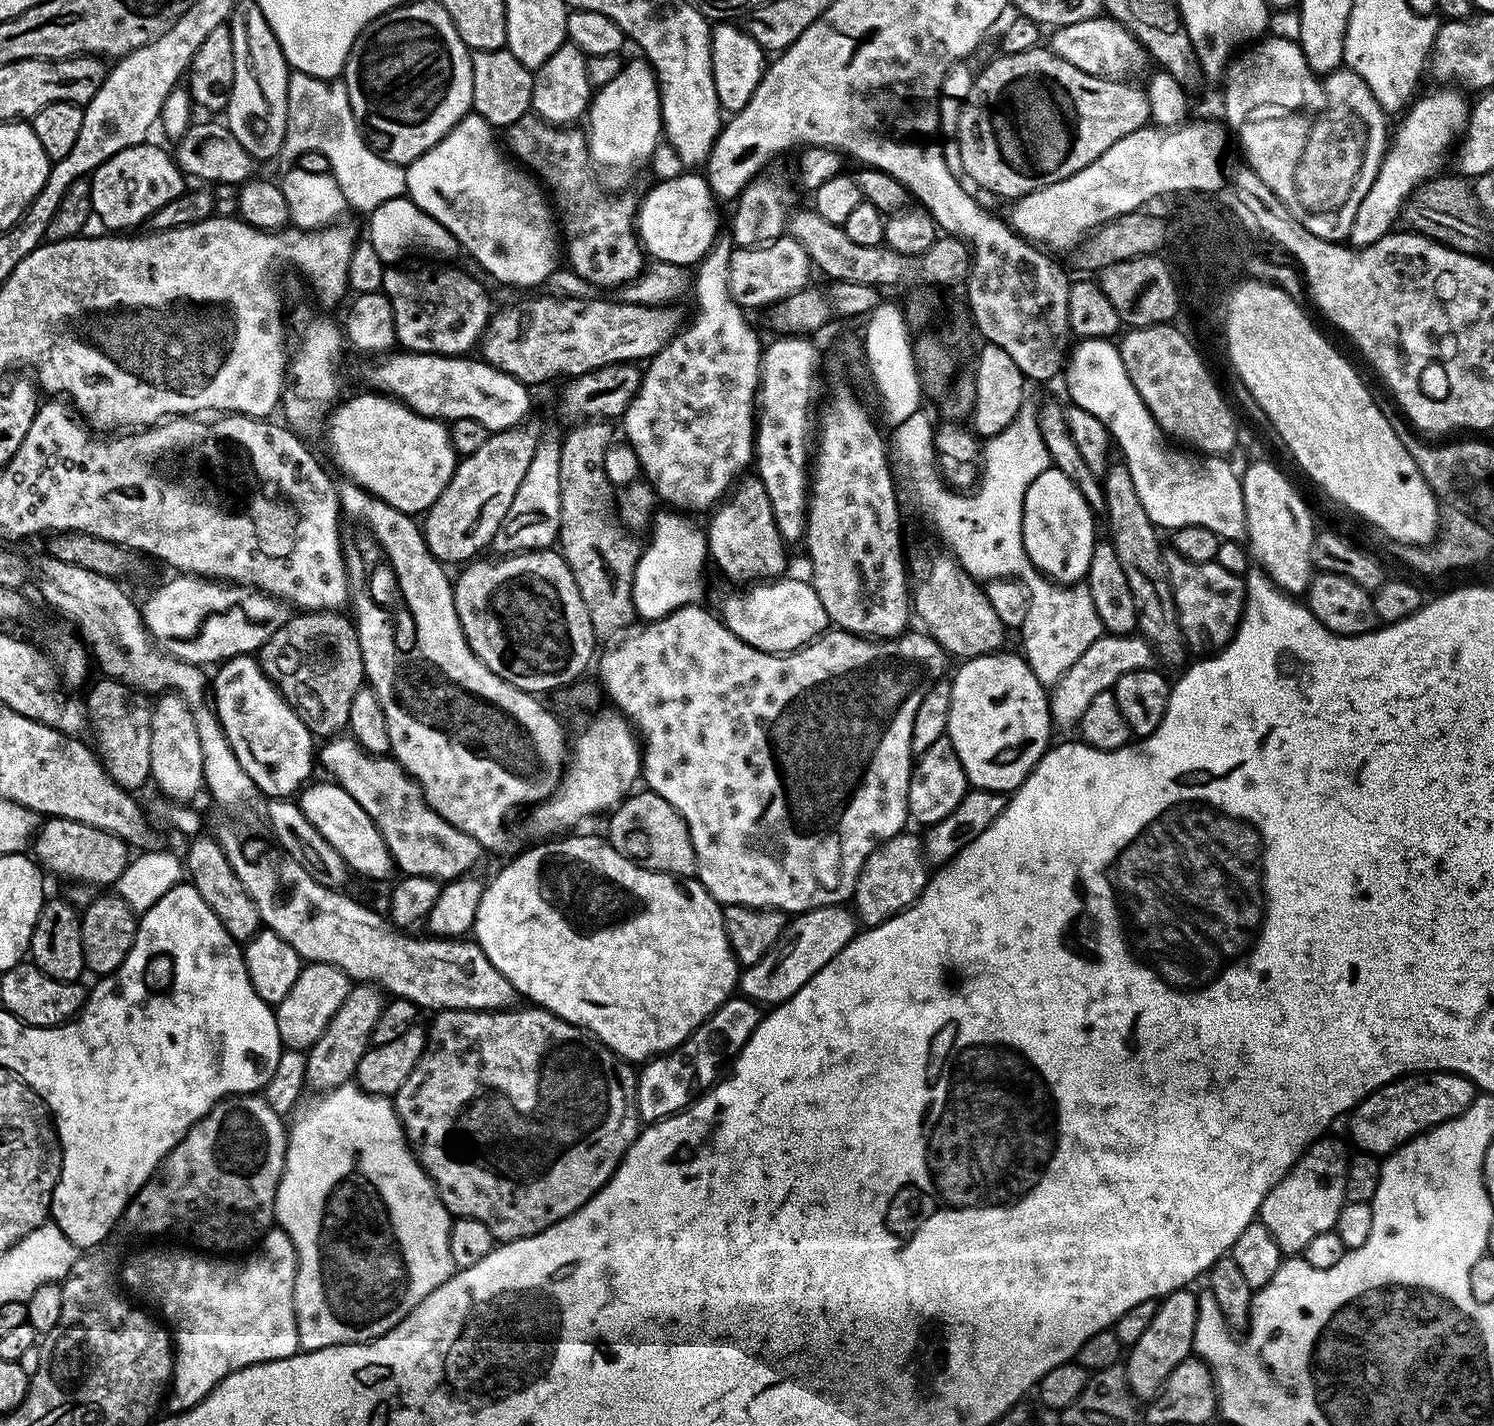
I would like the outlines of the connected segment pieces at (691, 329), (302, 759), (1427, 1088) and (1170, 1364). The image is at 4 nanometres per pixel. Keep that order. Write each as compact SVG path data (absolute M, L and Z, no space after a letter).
M724 228L717 233L716 240L712 244L711 250L704 256L704 259L696 266L694 272L694 281L692 284L692 292L696 294L696 306L699 309L692 324L685 325L678 332L668 345L665 345L658 355L651 357L641 375L640 386L628 404L626 411L622 417L624 423L625 439L635 452L641 471L644 476L648 476L647 481L653 488L653 491L667 503L667 507L678 512L691 514L690 512L711 511L724 496L726 496L732 485L742 476L753 463L755 459L755 425L756 425L756 393L759 392L760 384L760 364L763 356L762 344L758 342L758 336L753 328L748 324L745 311L739 304L734 302L733 296L730 294L729 278L730 278L730 258L736 247L733 242L733 234L731 229Z
M249 654L247 656L235 656L234 658L230 658L229 660L223 661L223 663L215 669L215 672L216 681L214 681L213 684L211 681L210 692L216 695L216 714L220 718L221 724L224 726L225 732L222 732L223 737L231 744L232 751L235 752L236 757L240 759L240 764L246 770L246 774L250 774L250 778L254 782L257 793L264 795L265 792L265 797L268 798L288 798L293 794L299 793L301 789L313 779L312 760L314 764L314 748L312 752L312 743L314 743L314 737L312 731L304 725L302 718L298 718L296 711L284 701L284 695L276 689L275 684L264 675L264 671L260 669L259 659L257 659L255 655Z
M1414 1072L1368 1093L1367 1098L1352 1109L1348 1132L1359 1151L1384 1158L1420 1133L1462 1114L1477 1095L1476 1085L1457 1072Z
M1180 1288L1159 1301L1154 1322L1138 1342L1131 1345L1126 1356L1126 1371L1128 1373L1128 1386L1137 1401L1148 1402L1164 1387L1166 1378L1182 1361L1189 1359L1192 1352L1192 1339L1194 1326L1198 1314L1198 1296L1188 1288Z

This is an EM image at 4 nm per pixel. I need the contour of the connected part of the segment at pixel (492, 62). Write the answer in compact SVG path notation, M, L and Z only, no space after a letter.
M507 47L498 50L473 51L472 57L472 106L475 115L486 118L493 129L506 130L518 118L529 115L532 106L533 69L522 66Z

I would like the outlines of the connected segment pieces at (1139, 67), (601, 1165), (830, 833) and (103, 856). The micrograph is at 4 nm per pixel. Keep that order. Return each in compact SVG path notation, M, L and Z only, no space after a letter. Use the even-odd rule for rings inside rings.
M1109 16L1087 19L1086 22L1070 23L1055 29L1048 42L1049 49L1063 61L1077 66L1092 77L1106 77L1108 80L1136 78L1150 64L1150 57L1124 24Z
M524 1006L528 1008L513 1007L511 1010L501 1010L499 1012L470 1012L467 1008L449 1008L440 1010L435 1013L436 1016L432 1020L432 1025L427 1025L427 1044L424 1053L418 1058L418 1066L414 1066L414 1070L410 1070L410 1078L406 1078L406 1082L402 1082L402 1090L398 1090L394 1097L396 1106L396 1117L400 1120L400 1125L404 1127L404 1138L408 1142L409 1148L412 1149L412 1155L416 1157L416 1161L423 1166L424 1172L432 1180L436 1186L436 1192L440 1196L440 1201L448 1208L449 1213L453 1217L474 1218L478 1222L482 1222L490 1230L490 1234L497 1242L507 1242L509 1240L521 1240L527 1236L533 1236L539 1232L544 1232L550 1226L554 1226L558 1221L565 1220L570 1214L574 1214L579 1210L594 1193L600 1192L606 1186L606 1182L616 1173L618 1165L624 1161L624 1156L628 1152L628 1147L636 1141L636 1137L642 1131L642 1121L640 1112L636 1108L636 1082L638 1072L629 1061L620 1059L616 1053L610 1051L602 1041L596 1039L591 1032L585 1032L583 1028L574 1026L570 1022L566 1022L562 1018L558 1018L554 1013L546 1008L539 1006Z
M697 603L697 604L688 604L688 605L686 605L686 606L685 606L685 607L684 607L684 608L680 608L680 609L676 609L676 610L674 610L674 612L673 612L673 613L671 613L671 614L670 614L670 615L668 615L668 616L666 616L666 617L664 617L664 618L662 618L662 619L661 619L661 620L654 620L654 621L651 621L651 622L644 622L644 623L641 623L641 624L640 624L640 625L639 625L639 626L636 626L636 627L633 627L633 628L632 628L632 629L631 629L631 631L629 631L629 632L628 632L628 633L627 633L627 635L625 635L625 636L624 636L624 637L623 637L623 639L624 639L624 638L625 638L625 640L624 640L624 641L622 641L622 642L621 642L621 644L616 644L616 645L614 645L614 646L613 646L613 648L608 648L608 649L606 649L606 650L605 650L605 652L604 652L604 653L602 653L602 652L603 652L603 651L601 651L601 652L600 652L600 653L599 653L599 656L598 656L598 664L599 664L599 660L600 660L600 680L599 680L599 679L598 679L598 684L599 684L599 687L600 687L600 688L601 688L601 689L602 689L602 692L603 692L603 695L604 695L604 696L605 696L605 697L607 697L607 699L608 699L608 696L609 696L609 698L610 698L610 699L612 699L612 700L613 700L613 702L614 702L614 703L616 703L616 704L617 704L617 705L616 705L616 704L613 704L613 705L615 705L615 707L616 707L616 708L617 708L617 709L619 709L619 711L620 711L620 712L621 712L621 713L623 713L623 715L624 715L624 716L625 716L625 717L627 717L627 719L628 719L628 720L629 720L629 721L630 721L630 723L631 723L631 725L632 725L632 727L633 727L633 729L635 729L635 731L636 731L636 732L637 732L637 733L638 733L638 736L639 736L639 739L640 739L640 740L641 740L641 741L642 741L642 780L643 780L643 783L645 783L645 782L646 782L646 783L648 783L648 784L645 784L645 785L646 785L646 788L647 788L647 791L649 791L649 792L656 792L656 793L657 793L657 794L659 794L659 795L660 795L660 796L661 796L661 797L662 797L662 798L666 798L666 802L670 802L670 806L674 806L674 810L675 810L675 811L676 811L676 813L677 813L677 814L678 814L678 815L679 815L679 816L681 816L681 818L683 818L683 820L685 820L685 822L686 822L686 823L688 823L688 833L689 833L689 834L690 834L690 838L691 838L691 839L692 839L692 845L693 845L693 846L694 846L694 848L695 848L695 850L696 850L696 861L697 861L697 863L698 863L698 879L699 879L699 882L700 882L700 885L701 885L701 886L703 886L703 887L704 887L704 888L705 888L705 890L707 890L707 892L709 892L709 893L710 893L710 894L711 894L711 895L712 895L712 897L713 897L713 898L715 898L715 899L716 899L716 901L717 901L717 902L718 902L718 903L720 903L720 904L721 904L721 905L722 905L722 906L727 906L727 905L729 905L729 904L741 904L741 905L742 905L742 906L746 906L746 907L747 907L747 908L774 908L774 909L776 909L776 911L778 911L778 912L782 912L782 913L785 913L785 914L799 914L799 913L802 913L802 912L809 912L809 911L810 911L810 910L814 910L814 909L815 909L815 908L831 908L831 907L833 907L833 906L840 906L840 905L843 905L843 904L844 904L844 903L845 903L845 902L848 902L848 901L851 901L851 900L852 900L852 899L853 899L853 896L854 896L854 893L855 893L855 890L856 890L856 883L857 883L857 882L858 882L858 878L859 878L859 877L860 877L860 872L861 872L861 870L862 870L862 869L863 869L863 868L864 868L864 863L865 863L865 862L866 862L866 861L868 861L868 859L869 859L869 858L870 858L870 854L871 854L871 853L872 853L872 851L874 851L874 849L875 849L875 848L878 848L878 847L880 847L880 845L881 845L881 844L883 844L883 843L884 843L884 841L885 841L885 840L889 840L889 839L890 839L890 838L894 838L894 837L895 837L895 836L898 836L898 835L901 835L901 833L903 833L903 832L904 832L904 831L905 831L905 828L904 828L904 823L906 823L906 822L907 822L907 823L909 823L909 820L910 820L910 817L909 817L909 814L908 814L908 787L909 787L909 786L910 786L910 778L911 778L911 777L912 777L912 765L913 765L913 763L914 763L914 753L913 753L913 750L912 750L912 727L913 727L913 726L914 726L914 714L918 714L918 706L922 706L922 698L926 698L926 694L927 694L927 693L928 693L928 691L930 691L930 690L931 690L931 689L932 689L932 687L933 687L933 686L934 686L934 685L936 685L936 684L938 684L938 683L941 683L941 681L943 681L943 680L944 680L944 679L945 679L945 676L944 676L944 671L946 671L946 670L947 670L947 668L948 668L948 663L950 663L950 657L949 657L949 655L948 655L948 653L947 653L947 652L945 652L945 651L944 651L944 648L943 648L943 647L942 647L942 646L941 646L941 645L940 645L940 644L939 644L939 642L938 642L938 641L937 641L937 640L933 640L933 639L932 639L932 637L931 637L931 636L929 636L929 635L927 635L927 634L925 634L925 633L924 633L924 632L923 632L923 631L920 631L920 630L917 630L917 632L912 632L912 631L913 631L913 630L908 630L908 631L905 631L905 633L904 633L904 635L902 635L902 636L896 636L896 637L895 637L895 638L894 638L894 639L893 639L893 640L874 640L874 639L871 639L871 638L865 638L865 637L862 637L862 636L856 636L856 635L854 635L854 634L853 634L853 632L842 632L842 631L839 631L839 630L829 630L829 631L827 631L827 632L825 632L825 633L824 633L824 635L823 635L823 636L818 636L818 637L816 637L816 639L815 639L815 640L813 640L813 641L812 641L812 643L811 643L811 644L808 644L808 645L807 645L807 646L806 646L806 647L804 647L804 648L802 648L802 649L800 649L800 651L798 651L798 652L785 652L785 653L783 653L783 654L777 654L777 653L774 653L774 652L763 652L763 651L762 651L762 650L758 650L758 649L757 649L757 648L752 648L752 647L751 647L751 646L749 646L749 644L747 644L747 643L746 643L746 642L742 642L742 641L741 641L741 640L740 640L740 639L739 639L739 638L737 638L737 637L736 637L736 635L735 635L735 634L734 634L734 633L733 633L733 632L732 632L732 631L730 631L730 630L729 630L729 628L727 628L727 627L726 627L726 625L724 625L724 621L723 621L723 619L721 619L721 617L720 617L720 616L719 616L719 615L716 615L716 616L711 616L711 614L710 614L710 613L708 613L708 612L707 612L707 610L706 610L706 609L704 609L704 606L701 606L701 605L700 605L700 604L699 604L699 603Z
M53 819L39 829L38 844L39 842L42 851L52 852L53 857L48 856L42 860L43 867L49 873L60 871L64 876L73 876L74 879L85 880L88 884L115 885L116 879L123 874L130 862L129 857L124 857L130 852L129 845L118 843L117 836L112 832L98 830L82 822ZM116 852L120 856L116 856Z

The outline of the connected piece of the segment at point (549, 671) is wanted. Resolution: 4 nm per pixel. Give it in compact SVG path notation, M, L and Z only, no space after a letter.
M541 550L492 558L496 560L484 559L469 563L465 567L469 568L460 577L455 577L452 590L458 622L470 650L474 650L477 658L494 670L498 678L518 686L524 692L541 694L577 683L583 677L580 675L587 670L588 663L591 660L593 663L598 637L590 622L586 602L582 602L578 582L574 582L574 574L563 555L556 550Z

